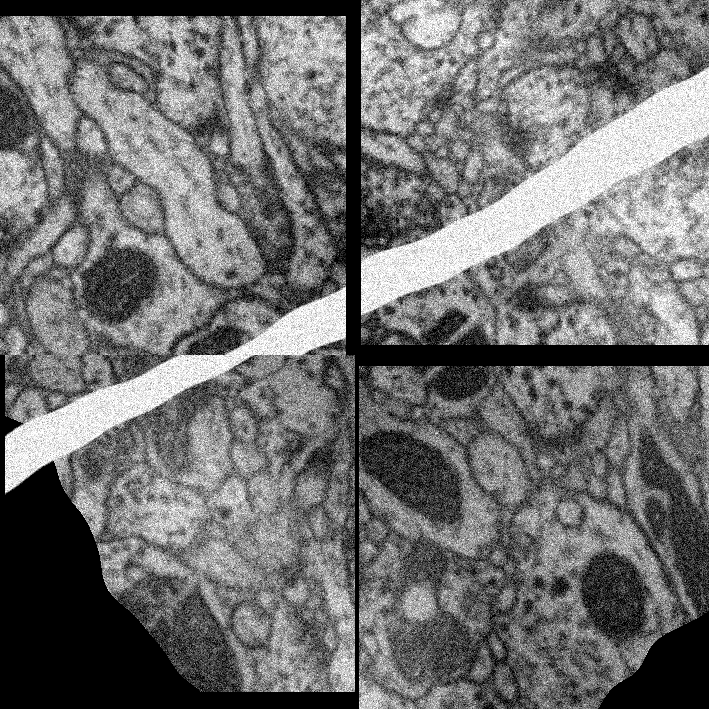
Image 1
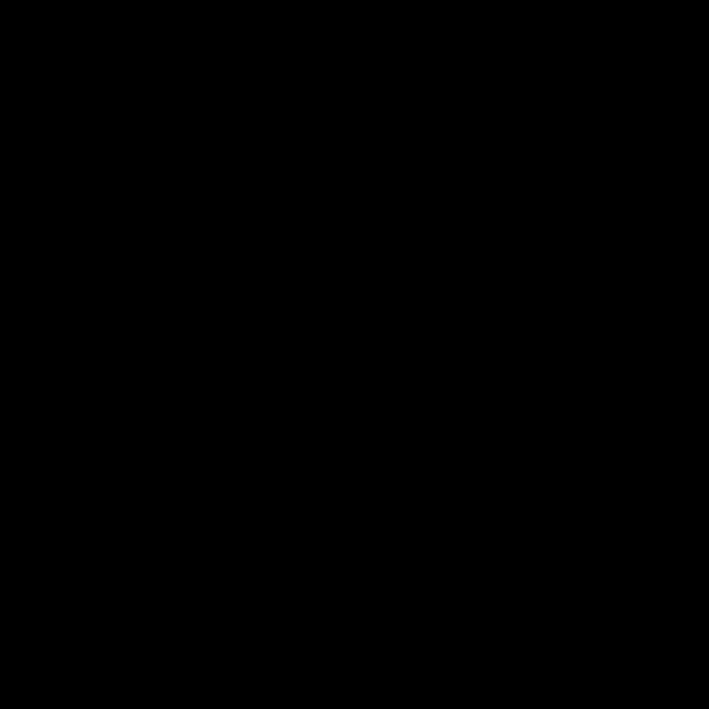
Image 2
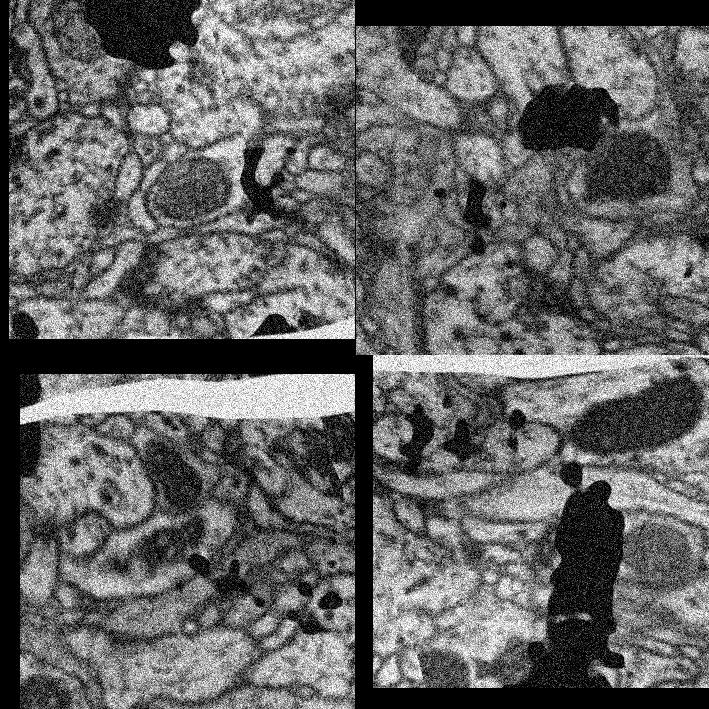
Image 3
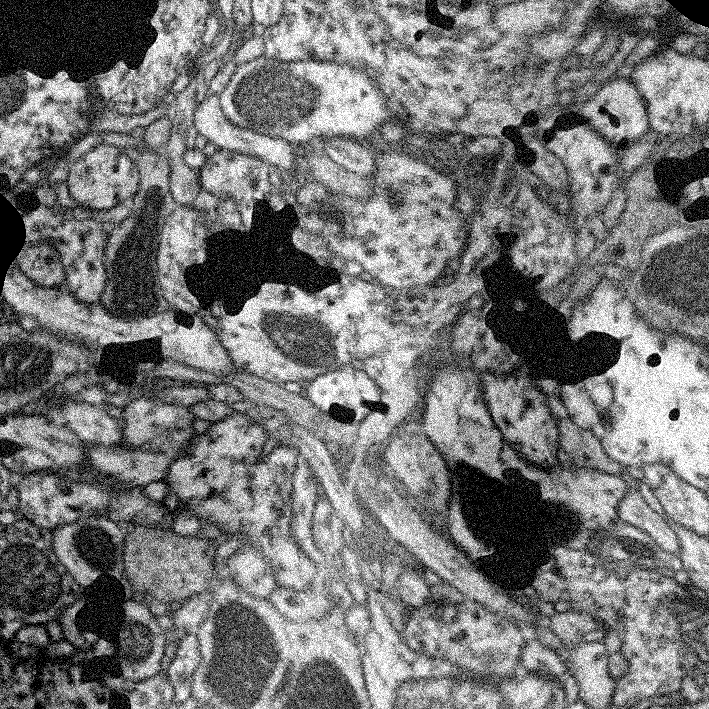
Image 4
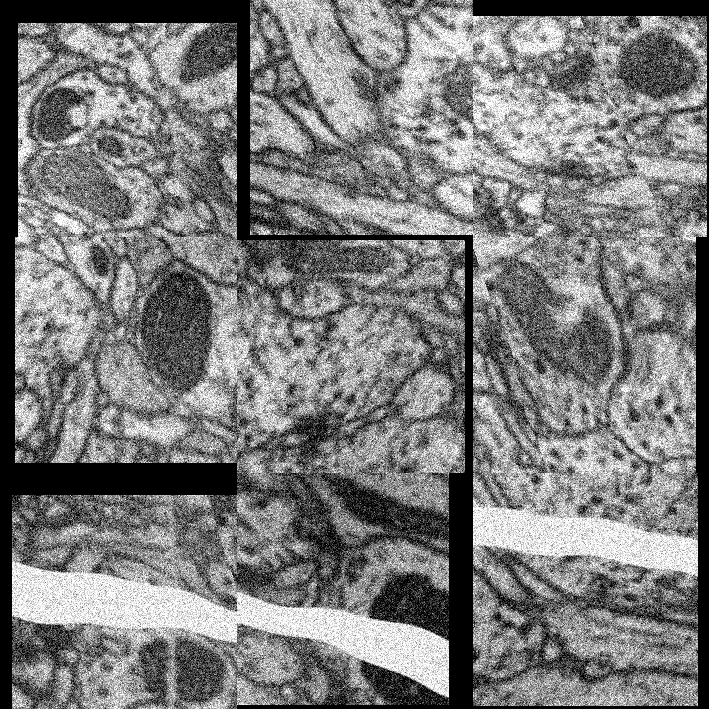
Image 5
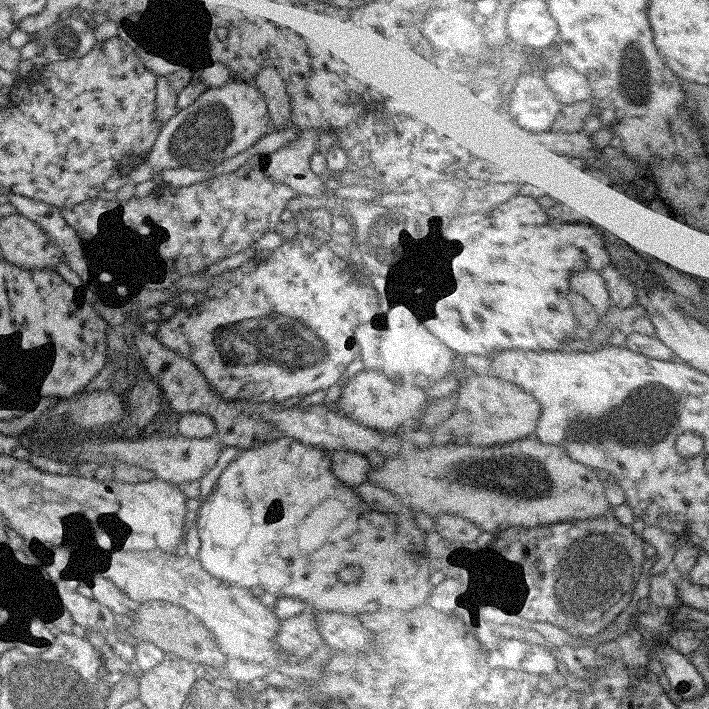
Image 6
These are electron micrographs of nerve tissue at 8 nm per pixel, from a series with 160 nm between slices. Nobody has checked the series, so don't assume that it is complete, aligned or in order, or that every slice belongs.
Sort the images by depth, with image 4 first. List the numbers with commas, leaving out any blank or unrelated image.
4, 3, 6, 1, 5

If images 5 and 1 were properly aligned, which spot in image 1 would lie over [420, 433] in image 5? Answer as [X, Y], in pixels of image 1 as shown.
[397, 51]

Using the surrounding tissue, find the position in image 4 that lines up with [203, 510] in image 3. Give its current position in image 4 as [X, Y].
[144, 318]

